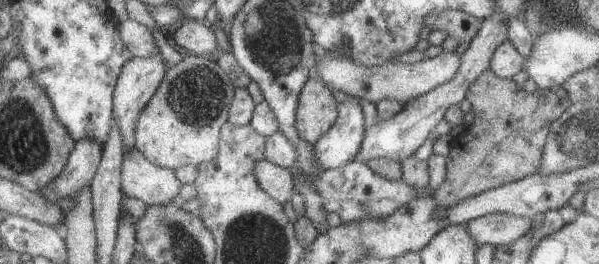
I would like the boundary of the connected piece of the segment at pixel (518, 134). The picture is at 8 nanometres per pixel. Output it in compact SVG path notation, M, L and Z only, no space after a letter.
M491 69L484 70L469 86L465 98L470 104L473 121L463 136L455 136L449 144L446 160L446 179L433 192L442 207L450 207L465 197L476 195L487 189L501 186L537 173L542 157L542 148L549 134L549 125L568 108L570 100L563 86L554 89L536 87L531 93L523 91L512 79L500 79Z

